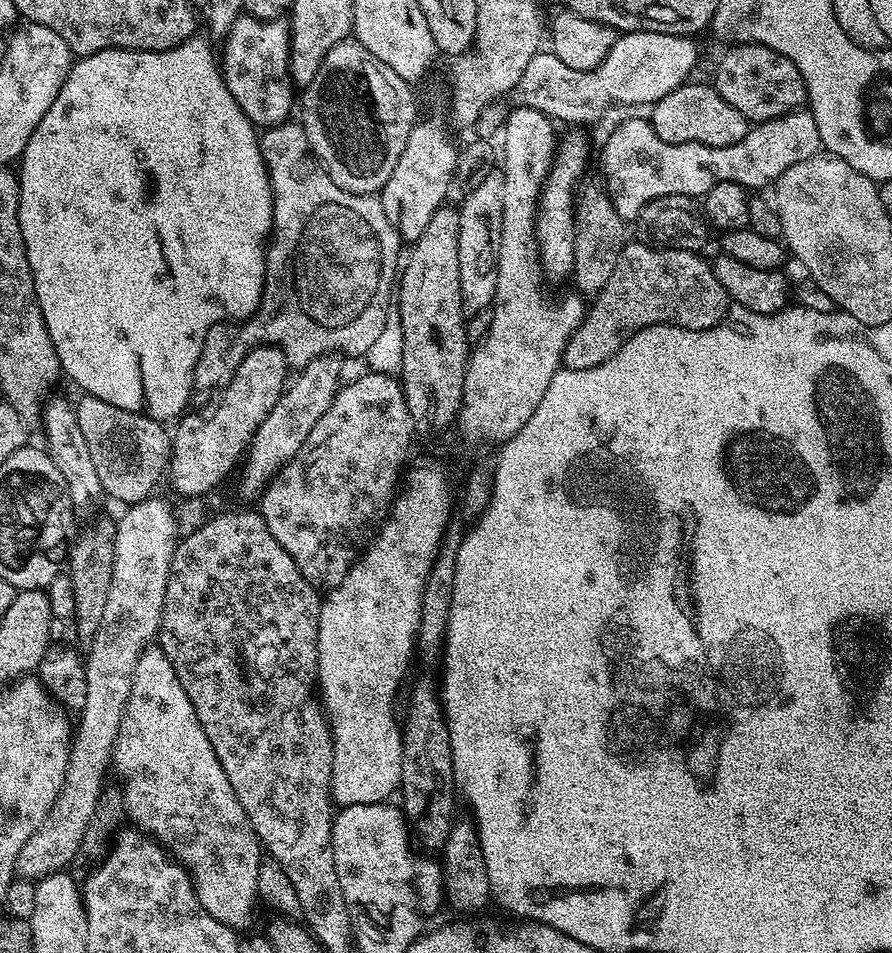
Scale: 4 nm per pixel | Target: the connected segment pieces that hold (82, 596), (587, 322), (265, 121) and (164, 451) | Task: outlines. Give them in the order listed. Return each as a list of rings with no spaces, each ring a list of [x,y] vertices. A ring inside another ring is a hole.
[[[100,520],[84,534],[79,533],[68,552],[66,574],[70,577],[74,589],[75,614],[72,620],[76,626],[76,634],[82,644],[88,645],[98,626],[101,625],[103,611],[109,598],[110,582],[113,580],[113,542],[115,540],[115,521]]]
[[[637,241],[625,243],[606,286],[593,299],[583,322],[568,340],[562,357],[563,367],[593,369],[608,361],[633,334],[648,324],[677,324],[680,320],[680,316],[676,316],[676,248],[657,248]],[[644,256],[664,256],[664,260],[656,264],[656,260],[644,260]],[[656,268],[664,268],[664,272],[656,272]]]
[[[247,14],[238,17],[228,36],[222,40],[224,86],[230,90],[232,103],[240,107],[249,125],[257,129],[273,128],[285,123],[291,112],[293,115],[294,85],[288,71],[291,45],[292,30],[287,19],[256,20]]]
[[[83,395],[75,411],[84,433],[103,493],[131,506],[151,497],[163,472],[171,463],[173,437],[161,421],[140,412],[122,410],[100,398]]]

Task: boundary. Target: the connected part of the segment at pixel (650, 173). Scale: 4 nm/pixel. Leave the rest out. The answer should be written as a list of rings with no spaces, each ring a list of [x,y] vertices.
[[[797,110],[788,112],[773,120],[759,121],[749,127],[746,138],[742,142],[734,142],[730,146],[711,148],[705,144],[671,144],[662,142],[658,134],[652,129],[651,123],[644,120],[624,120],[604,140],[604,149],[600,152],[600,168],[604,171],[602,184],[607,189],[610,202],[623,221],[635,221],[640,211],[654,198],[663,196],[690,196],[702,198],[718,182],[734,182],[745,190],[764,188],[775,185],[777,178],[790,166],[798,166],[798,162],[806,162],[806,158],[817,155],[821,151],[818,122],[814,122],[811,111]]]

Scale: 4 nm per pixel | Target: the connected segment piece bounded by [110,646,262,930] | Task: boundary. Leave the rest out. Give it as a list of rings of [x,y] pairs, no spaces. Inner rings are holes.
[[[159,646],[145,648],[138,658],[138,666],[134,670],[134,678],[132,679],[132,689],[124,707],[124,717],[120,723],[118,738],[114,742],[110,764],[114,772],[116,768],[117,774],[124,776],[122,787],[127,819],[139,831],[153,837],[157,844],[167,849],[179,863],[188,869],[192,877],[192,885],[196,888],[198,902],[206,910],[206,914],[210,914],[210,918],[222,922],[226,927],[233,930],[250,927],[252,924],[252,907],[258,904],[256,891],[258,890],[258,870],[262,863],[262,845],[256,836],[256,831],[252,829],[246,818],[246,810],[242,810],[242,806],[230,786],[230,778],[226,778],[226,770],[222,770],[222,766],[214,754],[214,746],[210,746],[210,742],[206,738],[206,730],[202,730],[202,722],[198,722],[198,714],[194,714],[194,706],[190,706],[190,698],[186,698],[186,690],[182,690],[182,682],[178,682],[178,674],[174,674],[174,666],[170,666],[170,658],[166,658],[166,654]]]

